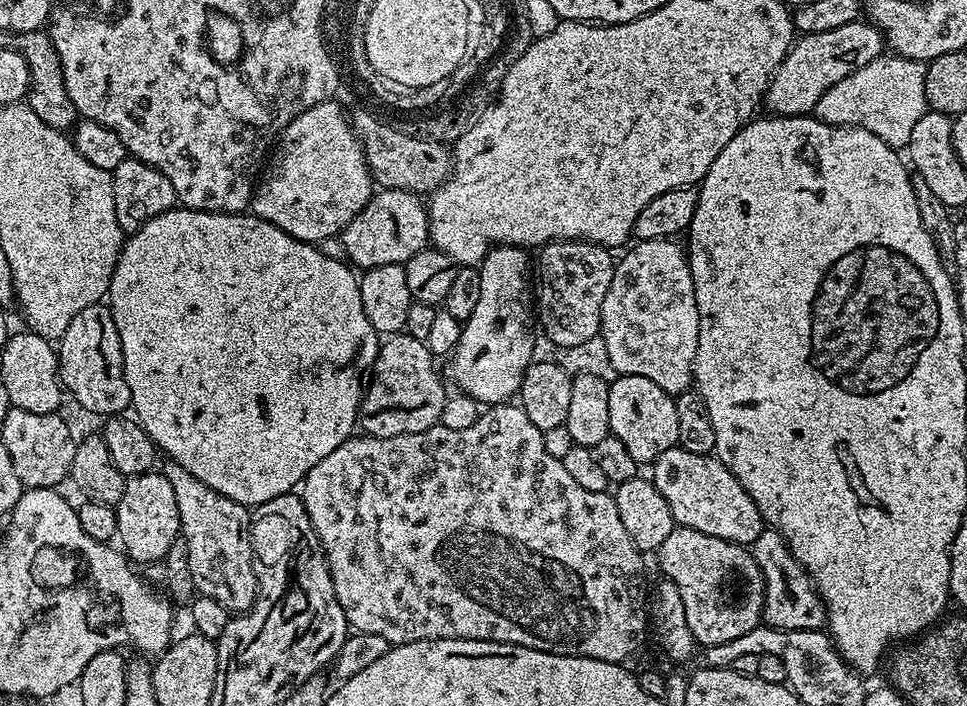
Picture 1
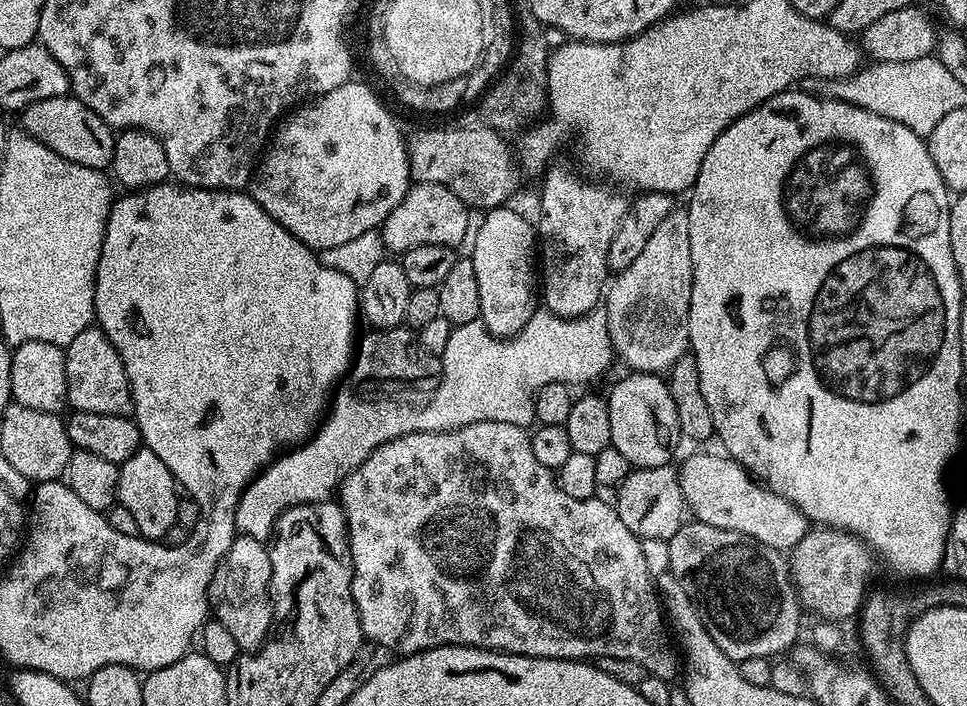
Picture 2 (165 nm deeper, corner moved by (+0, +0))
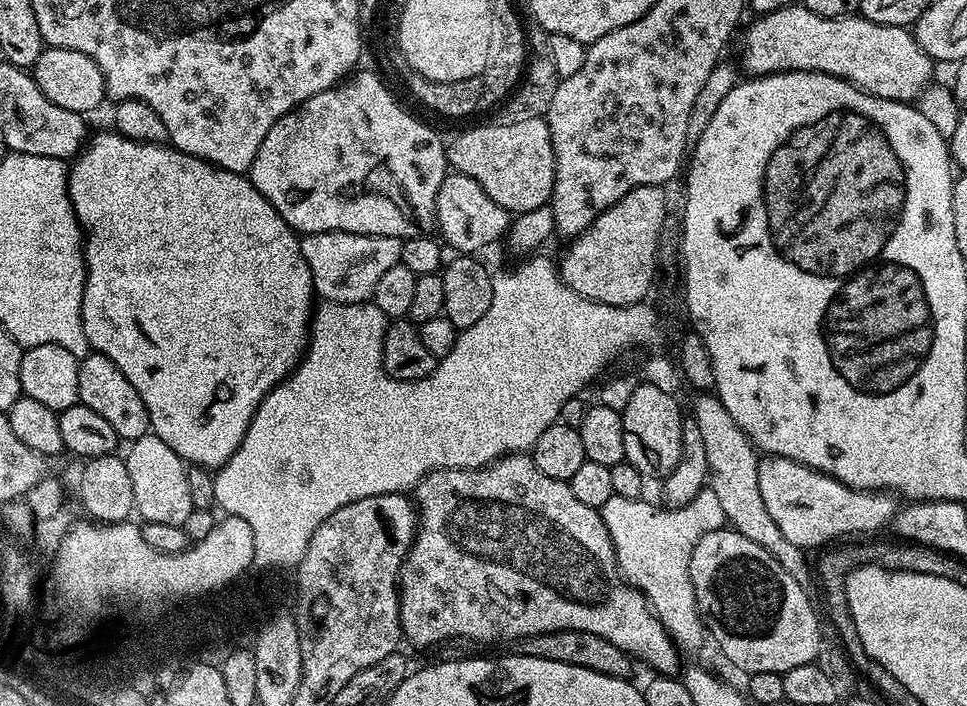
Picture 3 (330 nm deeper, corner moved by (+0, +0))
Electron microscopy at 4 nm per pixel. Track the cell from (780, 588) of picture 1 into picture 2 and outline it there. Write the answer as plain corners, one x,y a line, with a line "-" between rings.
827,526
809,527
808,533
790,549
790,575
792,583
796,586
796,598
800,601
801,609
813,612
821,621
843,622
859,613
865,599
866,589
869,587
868,575
872,572
872,559
874,553
864,541
856,536
851,536
841,528

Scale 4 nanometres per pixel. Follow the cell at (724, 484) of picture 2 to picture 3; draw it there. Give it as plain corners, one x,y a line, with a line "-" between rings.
767,455
759,461
758,490
761,491
763,505
766,506
767,513
778,524
778,529
782,530
787,541
803,550
820,547
823,549
841,538
851,537
848,536
851,532
870,532
878,529
882,524
889,525
893,514
898,511
898,504
888,497
891,495
887,491
848,488
842,482
835,480
833,476
808,468
805,464
799,464
798,461
785,456

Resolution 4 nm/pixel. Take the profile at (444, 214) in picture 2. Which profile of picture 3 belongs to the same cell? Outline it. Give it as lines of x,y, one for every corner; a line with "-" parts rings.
454,171
445,176
436,199
436,228
449,249
456,248
452,250
460,254
480,254
487,244
507,233
509,223
510,213
498,206
498,202
494,202
478,182
474,182
474,178

